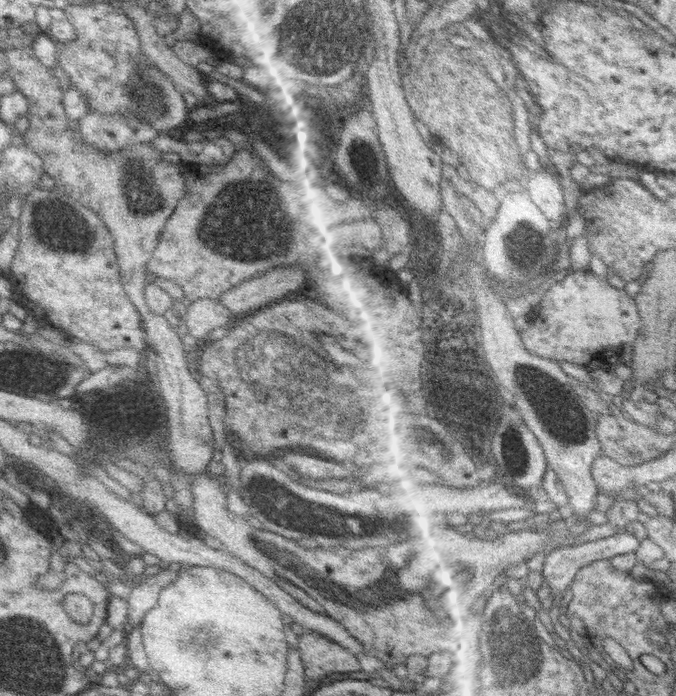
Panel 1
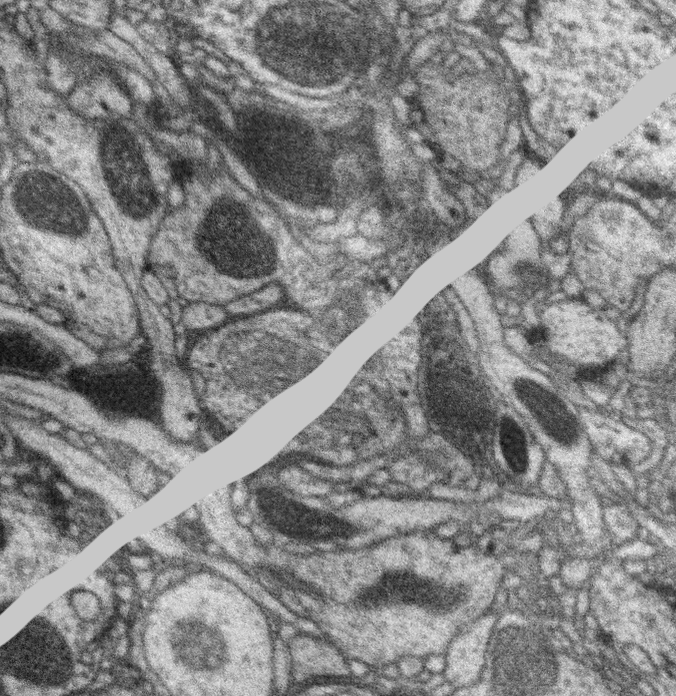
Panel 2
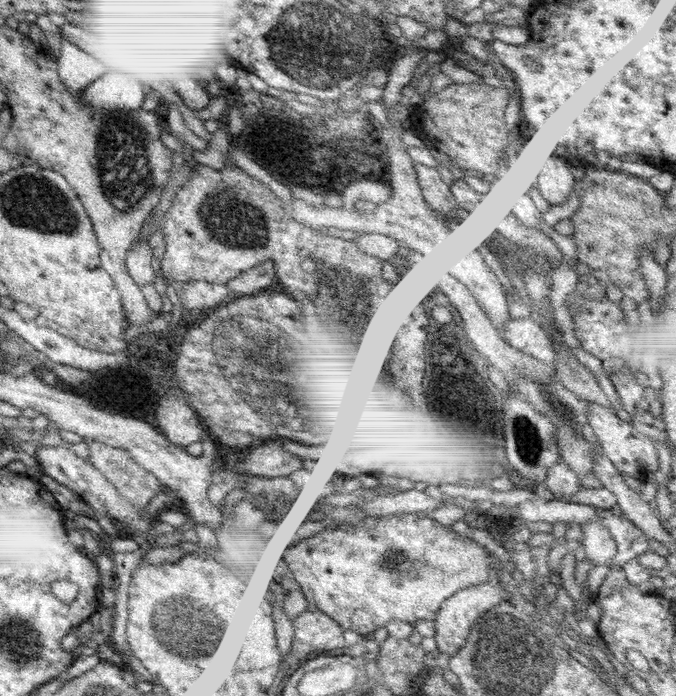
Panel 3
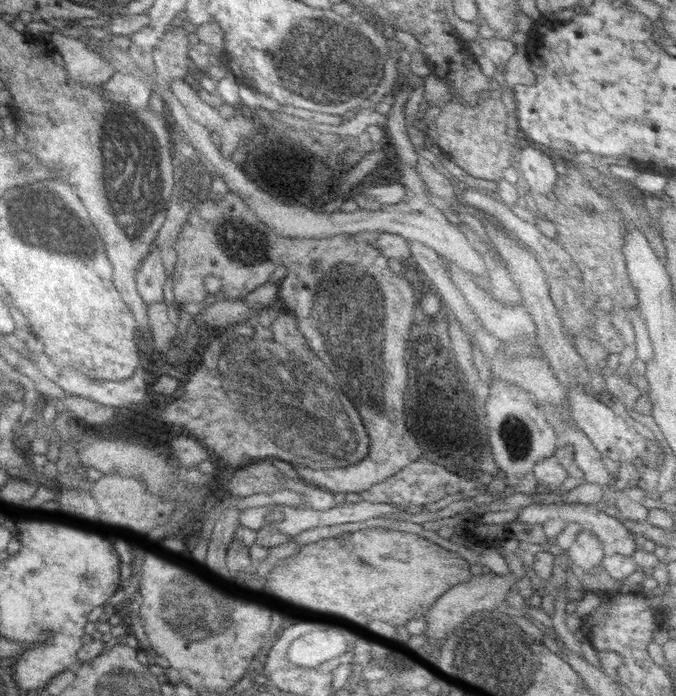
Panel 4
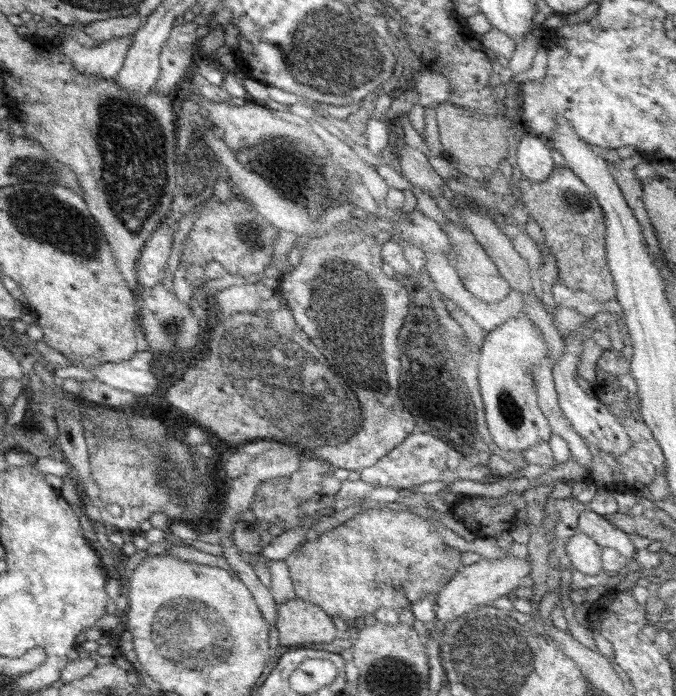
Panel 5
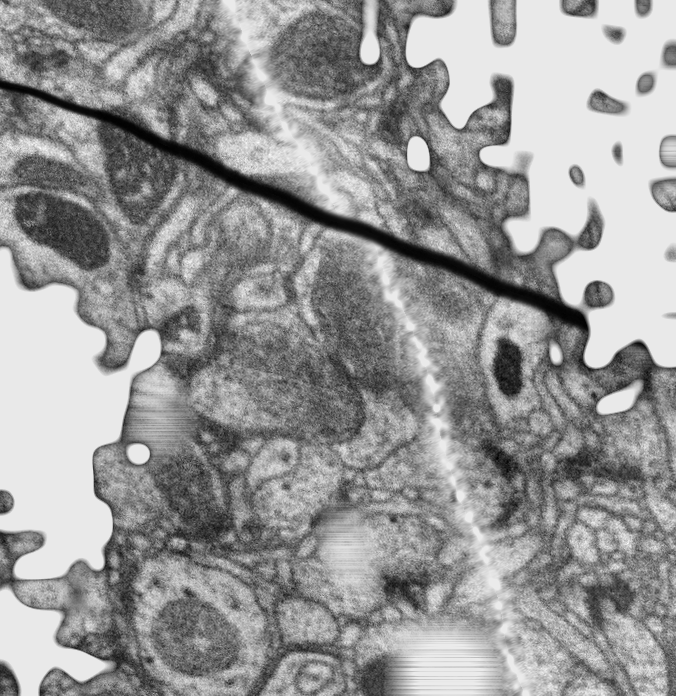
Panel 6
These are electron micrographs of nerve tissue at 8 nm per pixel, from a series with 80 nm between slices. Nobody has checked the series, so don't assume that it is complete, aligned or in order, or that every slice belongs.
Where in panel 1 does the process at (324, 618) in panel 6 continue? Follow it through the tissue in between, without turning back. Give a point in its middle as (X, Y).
(319, 655)

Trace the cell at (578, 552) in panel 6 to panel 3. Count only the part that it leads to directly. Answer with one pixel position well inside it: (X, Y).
(598, 546)

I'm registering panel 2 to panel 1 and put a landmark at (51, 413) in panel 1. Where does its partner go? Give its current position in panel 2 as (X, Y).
(54, 395)

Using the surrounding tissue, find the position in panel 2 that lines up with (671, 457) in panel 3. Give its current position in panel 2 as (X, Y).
(650, 443)

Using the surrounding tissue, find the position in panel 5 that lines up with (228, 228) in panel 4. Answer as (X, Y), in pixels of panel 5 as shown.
(234, 218)

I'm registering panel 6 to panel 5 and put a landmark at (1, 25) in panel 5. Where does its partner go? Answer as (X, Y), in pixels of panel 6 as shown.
(1, 43)

